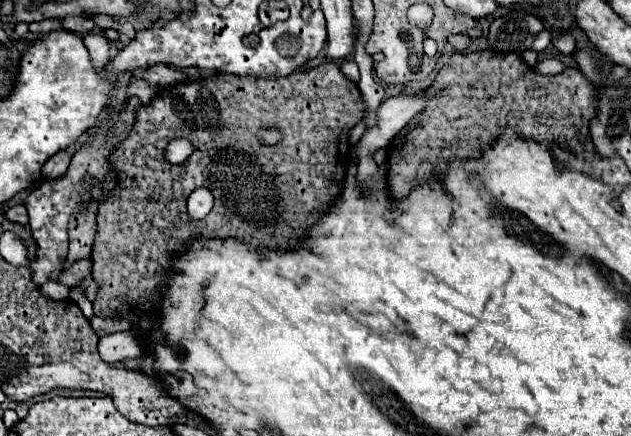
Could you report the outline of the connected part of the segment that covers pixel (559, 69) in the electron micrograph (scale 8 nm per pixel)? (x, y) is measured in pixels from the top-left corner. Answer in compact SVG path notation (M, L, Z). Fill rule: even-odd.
M541 59L541 61L535 65L535 69L537 69L537 73L541 73L541 75L559 75L559 73L563 73L565 63L559 61L559 59Z

